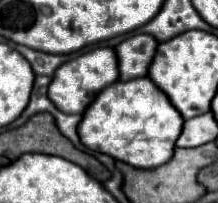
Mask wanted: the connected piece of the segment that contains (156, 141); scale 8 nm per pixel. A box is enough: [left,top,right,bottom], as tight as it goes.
[77,76,181,168]

